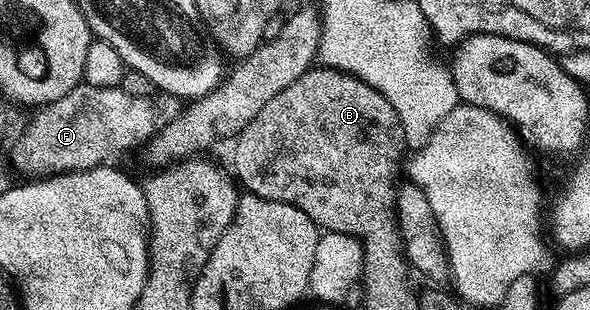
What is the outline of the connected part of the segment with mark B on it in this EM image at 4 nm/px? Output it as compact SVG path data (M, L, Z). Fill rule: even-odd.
M322 64L306 70L285 92L277 92L277 96L253 116L233 144L233 174L246 193L293 204L316 224L322 223L327 214L327 230L354 234L360 240L367 234L371 234L371 238L391 234L395 222L395 192L401 178L399 165L405 155L403 125L397 112L393 112L393 104L355 75Z

